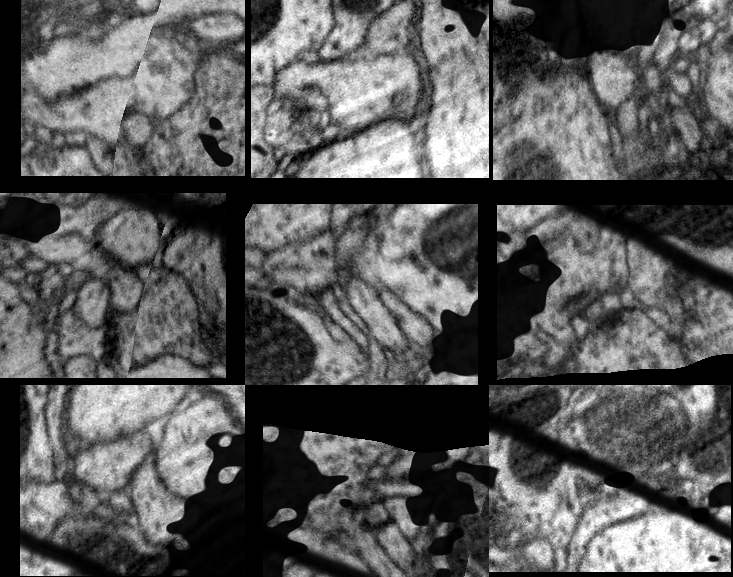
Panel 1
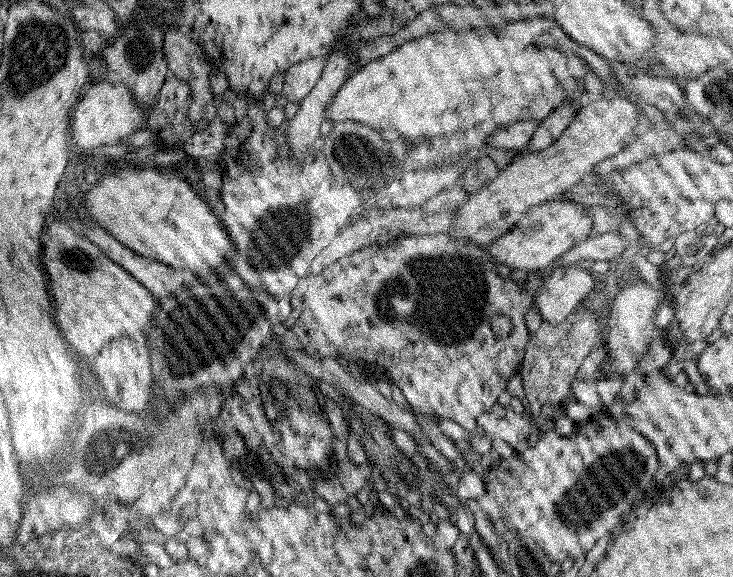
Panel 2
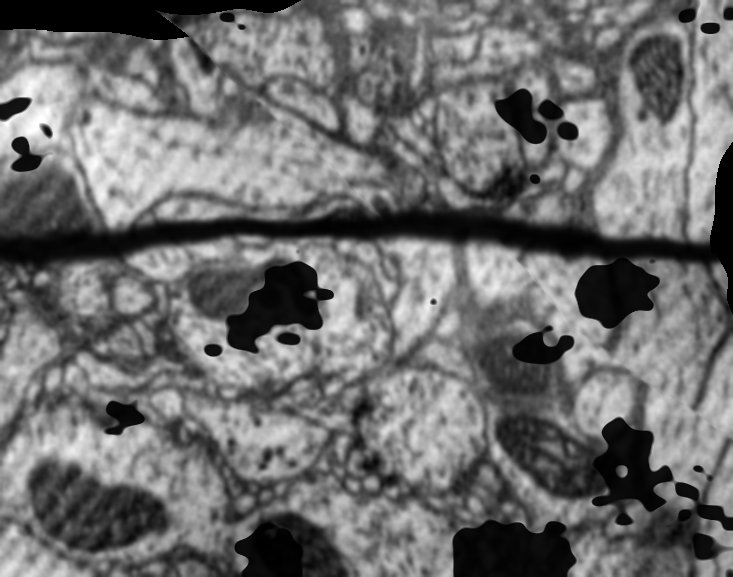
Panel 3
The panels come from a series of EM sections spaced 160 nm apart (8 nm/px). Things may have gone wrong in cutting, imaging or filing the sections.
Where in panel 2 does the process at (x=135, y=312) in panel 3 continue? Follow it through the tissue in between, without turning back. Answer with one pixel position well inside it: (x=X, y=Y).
(x=560, y=292)

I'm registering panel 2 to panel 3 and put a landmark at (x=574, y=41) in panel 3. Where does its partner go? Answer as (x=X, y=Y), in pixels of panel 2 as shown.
(x=109, y=37)

